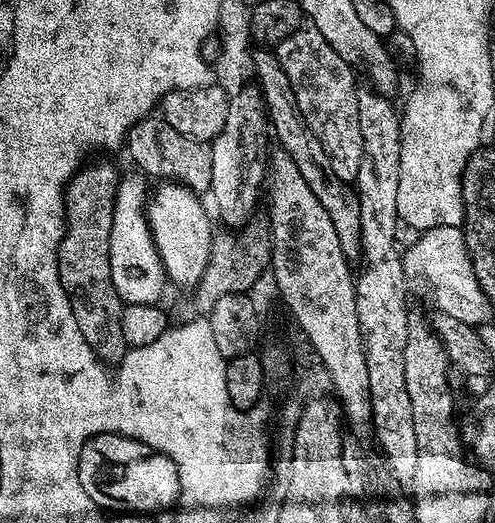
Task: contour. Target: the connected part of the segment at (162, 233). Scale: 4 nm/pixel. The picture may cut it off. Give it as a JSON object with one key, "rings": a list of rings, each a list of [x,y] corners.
{"rings":[[[162,181],[153,188],[146,205],[146,219],[150,223],[150,235],[158,250],[167,280],[178,287],[194,289],[205,269],[210,254],[212,232],[206,207],[199,196],[178,183]]]}

